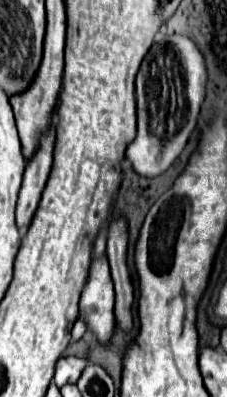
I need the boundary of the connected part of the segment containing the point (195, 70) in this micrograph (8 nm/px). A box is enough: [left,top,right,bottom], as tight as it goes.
[127,35,205,177]

